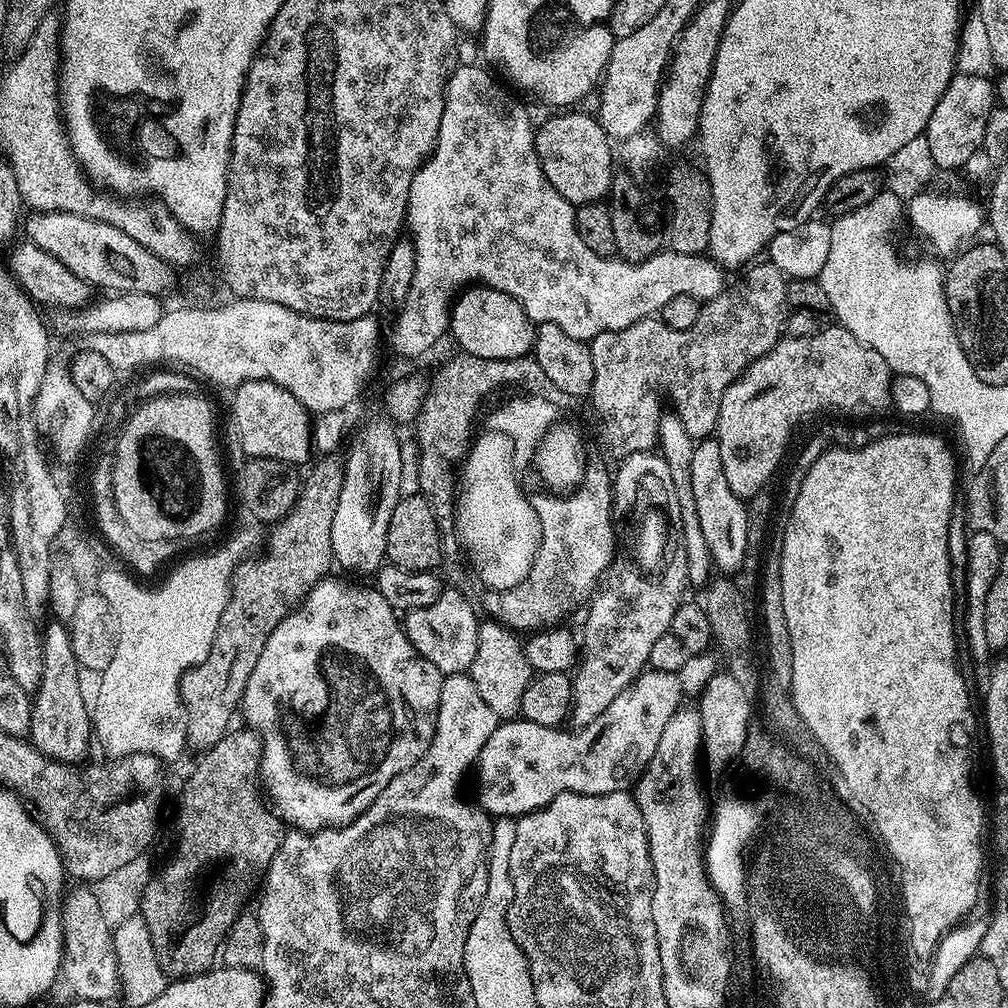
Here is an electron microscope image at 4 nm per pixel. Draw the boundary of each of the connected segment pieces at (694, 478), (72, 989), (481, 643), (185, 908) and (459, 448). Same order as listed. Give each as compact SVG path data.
M714 438L701 439L695 445L694 458L691 459L691 485L694 486L695 505L698 510L698 520L702 526L706 546L709 547L711 563L721 568L724 574L735 574L744 567L744 559L750 554L750 545L747 540L747 512L745 501L740 499L734 490L730 490L730 482L726 482L726 470L722 470L722 450Z
M74 896L62 915L64 957L61 960L59 979L73 999L107 1002L119 993L117 960L112 948L112 930L106 926L100 910L87 897Z
M488 618L478 630L478 654L474 654L470 675L474 686L478 686L478 694L482 694L496 717L512 718L521 711L522 694L526 694L526 686L532 682L534 669L526 658L521 637L513 629Z
M232 730L225 731L217 744L203 749L204 757L180 792L176 857L161 870L157 880L149 879L138 911L150 930L152 945L165 973L199 976L217 963L226 934L242 912L240 903L244 896L232 888L231 880L255 868L267 869L284 841L286 825L262 799L257 784L254 769L259 737L259 731L252 736L235 736Z
M456 354L453 360L448 360L433 376L428 380L428 393L420 407L420 413L415 418L414 429L416 428L416 448L420 451L420 465L416 468L416 480L420 483L419 495L430 502L430 510L434 510L434 518L438 522L438 530L441 534L448 532L455 533L457 517L457 493L458 493L458 469L463 465L468 456L468 451L474 441L472 434L472 415L480 408L480 403L491 394L495 388L500 388L503 384L513 384L520 388L521 393L529 396L537 396L552 402L559 410L566 410L574 404L574 398L570 394L565 394L550 382L550 378L542 371L542 366L538 366L535 355L529 354L520 356L516 360L499 360L498 358L478 358L467 354Z

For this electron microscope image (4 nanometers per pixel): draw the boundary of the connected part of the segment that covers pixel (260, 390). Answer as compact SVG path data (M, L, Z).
M247 380L235 389L233 396L236 397L232 400L232 420L236 423L245 457L265 456L300 466L308 455L313 454L313 417L290 390L269 380Z

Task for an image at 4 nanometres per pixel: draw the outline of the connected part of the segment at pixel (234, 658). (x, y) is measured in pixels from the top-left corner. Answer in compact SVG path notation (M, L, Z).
M324 458L321 464L316 465L312 473L309 476L306 476L306 479L303 481L301 490L300 490L300 498L296 501L295 508L292 509L291 512L288 513L287 516L284 517L283 520L279 521L271 529L272 532L269 534L268 538L266 536L266 546L268 542L268 553L265 556L260 556L257 560L255 558L248 558L244 560L242 564L236 569L236 571L232 574L232 584L231 584L231 596L228 600L228 604L225 606L225 612L221 616L221 622L218 626L216 643L214 647L214 662L216 660L216 668L211 669L210 674L204 677L204 683L200 687L199 691L202 693L201 696L196 696L192 700L192 707L187 709L187 713L190 714L192 712L196 712L199 716L204 719L204 721L211 721L211 716L224 716L228 712L227 704L240 704L243 694L244 694L244 686L248 681L248 676L254 670L254 662L258 662L258 654L262 654L262 650L264 649L264 644L270 638L270 634L273 632L281 622L283 622L286 617L288 617L288 613L293 611L299 605L300 601L304 599L305 596L308 595L308 592L312 589L312 587L316 584L319 584L321 580L325 579L329 575L328 572L331 568L334 568L334 557L332 555L332 539L330 538L330 526L334 526L334 510L338 510L338 494L342 494L342 482L344 481L344 466L343 463L338 459L330 460L334 458Z

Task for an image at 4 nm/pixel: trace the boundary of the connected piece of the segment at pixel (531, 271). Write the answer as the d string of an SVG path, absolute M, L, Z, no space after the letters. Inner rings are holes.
M461 63L452 72L452 77L448 83L448 93L446 102L442 110L442 126L438 130L436 139L436 149L432 155L424 161L424 165L416 171L414 182L410 186L410 198L408 199L408 215L406 217L406 228L410 233L410 239L414 246L416 255L416 269L412 275L412 285L408 291L408 299L404 301L399 309L400 317L396 320L396 329L392 332L392 344L404 356L420 356L423 352L428 352L439 342L450 328L450 309L453 300L465 286L483 286L493 288L499 292L510 294L524 308L524 313L536 324L557 324L570 334L570 338L578 338L585 342L591 342L595 336L603 332L617 332L632 323L648 317L655 317L672 298L678 295L691 295L698 301L711 300L718 293L723 292L726 287L723 268L717 261L707 258L705 255L678 254L676 251L664 248L660 252L652 255L643 261L631 261L623 258L605 258L590 250L586 242L582 242L582 234L578 234L575 226L564 228L564 215L573 211L574 205L546 178L546 174L540 165L540 159L536 153L536 133L534 123L528 117L528 112L487 72L484 68L479 68L476 64Z

